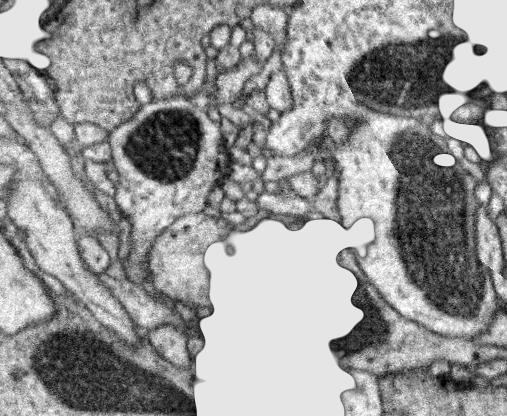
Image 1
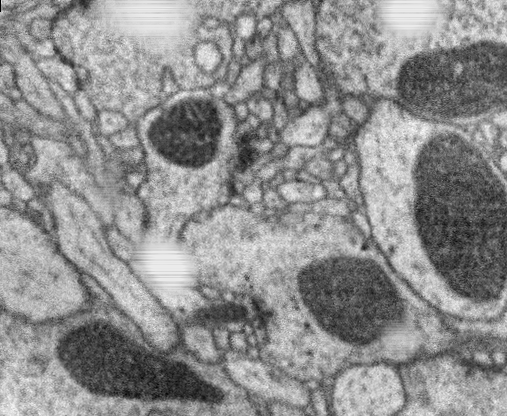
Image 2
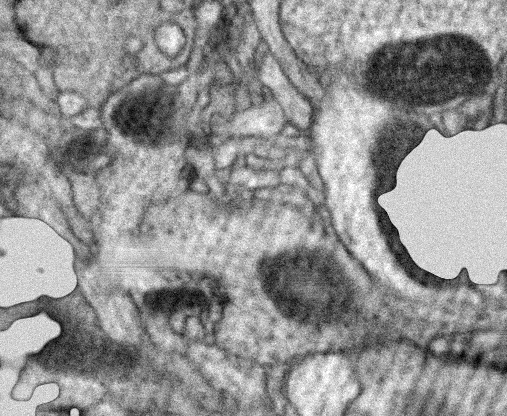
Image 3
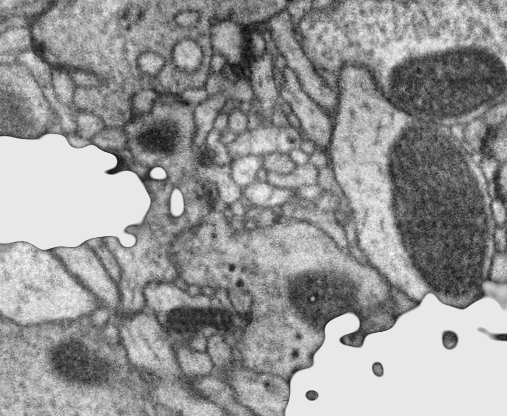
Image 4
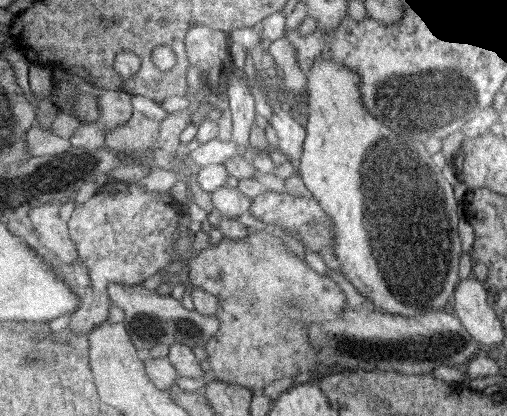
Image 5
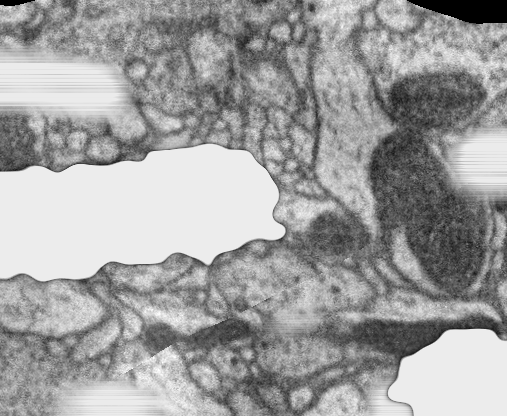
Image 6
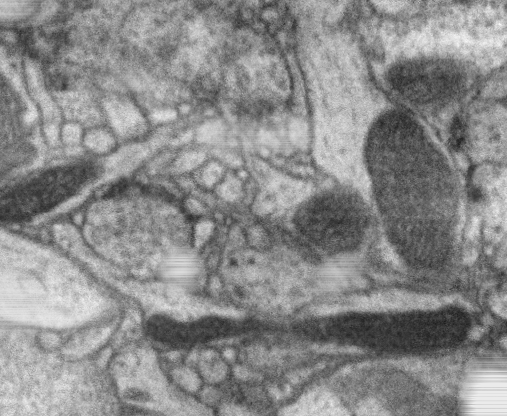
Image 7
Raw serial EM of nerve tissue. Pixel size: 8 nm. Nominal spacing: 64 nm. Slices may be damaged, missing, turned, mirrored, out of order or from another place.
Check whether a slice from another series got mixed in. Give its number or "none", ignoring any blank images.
none

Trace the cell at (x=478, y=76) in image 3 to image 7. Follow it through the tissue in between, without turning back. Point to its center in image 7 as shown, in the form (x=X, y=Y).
(x=425, y=64)

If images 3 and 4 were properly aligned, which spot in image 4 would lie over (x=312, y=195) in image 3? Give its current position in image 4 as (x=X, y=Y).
(x=334, y=210)

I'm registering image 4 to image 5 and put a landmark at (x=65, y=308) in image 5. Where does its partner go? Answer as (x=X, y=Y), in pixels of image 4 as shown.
(x=99, y=309)

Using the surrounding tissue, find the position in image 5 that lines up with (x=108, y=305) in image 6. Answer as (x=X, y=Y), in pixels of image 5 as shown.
(x=89, y=293)

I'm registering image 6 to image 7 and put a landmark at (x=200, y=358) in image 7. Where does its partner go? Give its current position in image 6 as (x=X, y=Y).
(x=219, y=359)

